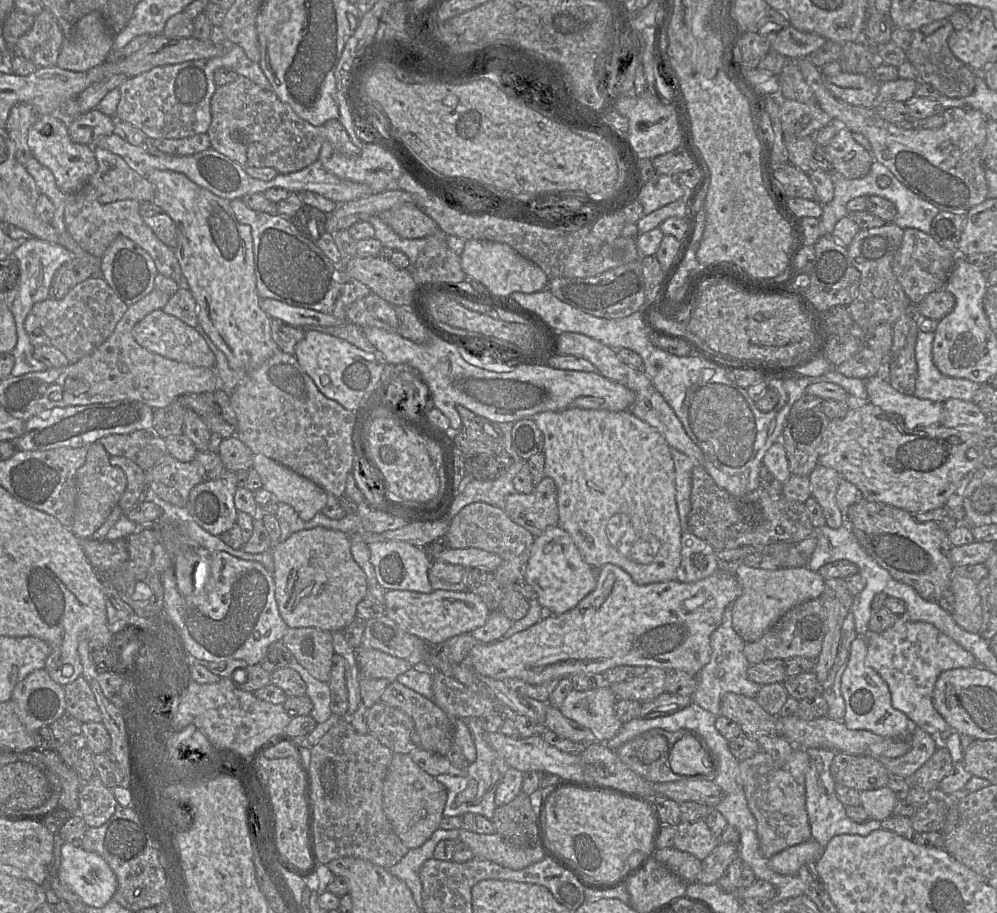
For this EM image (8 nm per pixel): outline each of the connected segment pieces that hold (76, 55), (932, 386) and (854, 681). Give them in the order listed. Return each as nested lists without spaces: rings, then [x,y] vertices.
[[[100,12],[88,13],[78,20],[73,33],[66,36],[58,56],[57,66],[73,72],[84,72],[101,65],[112,51],[114,36]]]
[[[919,331],[915,346],[917,379],[914,396],[944,403],[948,399],[973,401],[981,384],[962,378],[943,375],[933,362],[933,332]]]
[[[864,637],[853,640],[850,658],[841,680],[841,693],[846,711],[844,723],[851,730],[869,730],[882,737],[898,737],[910,733],[911,720],[891,703],[891,694],[886,681],[866,662],[867,641]]]

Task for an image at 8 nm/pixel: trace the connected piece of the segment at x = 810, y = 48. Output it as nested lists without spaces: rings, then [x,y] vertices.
[[[789,25],[777,32],[771,51],[782,54],[788,60],[800,60],[808,58],[826,42],[827,40],[818,34],[802,32]]]

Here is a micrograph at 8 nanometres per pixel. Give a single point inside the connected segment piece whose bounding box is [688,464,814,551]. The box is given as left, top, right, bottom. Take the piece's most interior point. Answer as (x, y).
(725, 521)

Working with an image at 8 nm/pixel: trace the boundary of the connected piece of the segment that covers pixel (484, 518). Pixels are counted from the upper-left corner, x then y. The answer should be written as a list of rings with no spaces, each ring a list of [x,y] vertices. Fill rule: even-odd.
[[[474,502],[462,508],[451,519],[446,536],[453,549],[478,548],[499,555],[502,562],[494,574],[506,589],[510,589],[516,581],[525,577],[535,540],[535,536],[513,522],[504,510],[484,502]]]

